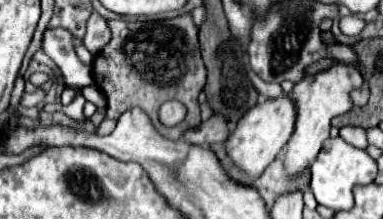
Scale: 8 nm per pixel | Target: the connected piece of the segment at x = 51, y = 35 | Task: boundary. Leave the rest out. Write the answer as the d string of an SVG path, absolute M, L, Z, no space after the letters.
M48 28L42 38L42 50L58 64L66 86L84 88L92 84L92 68L82 64L72 50L72 34L64 28Z

